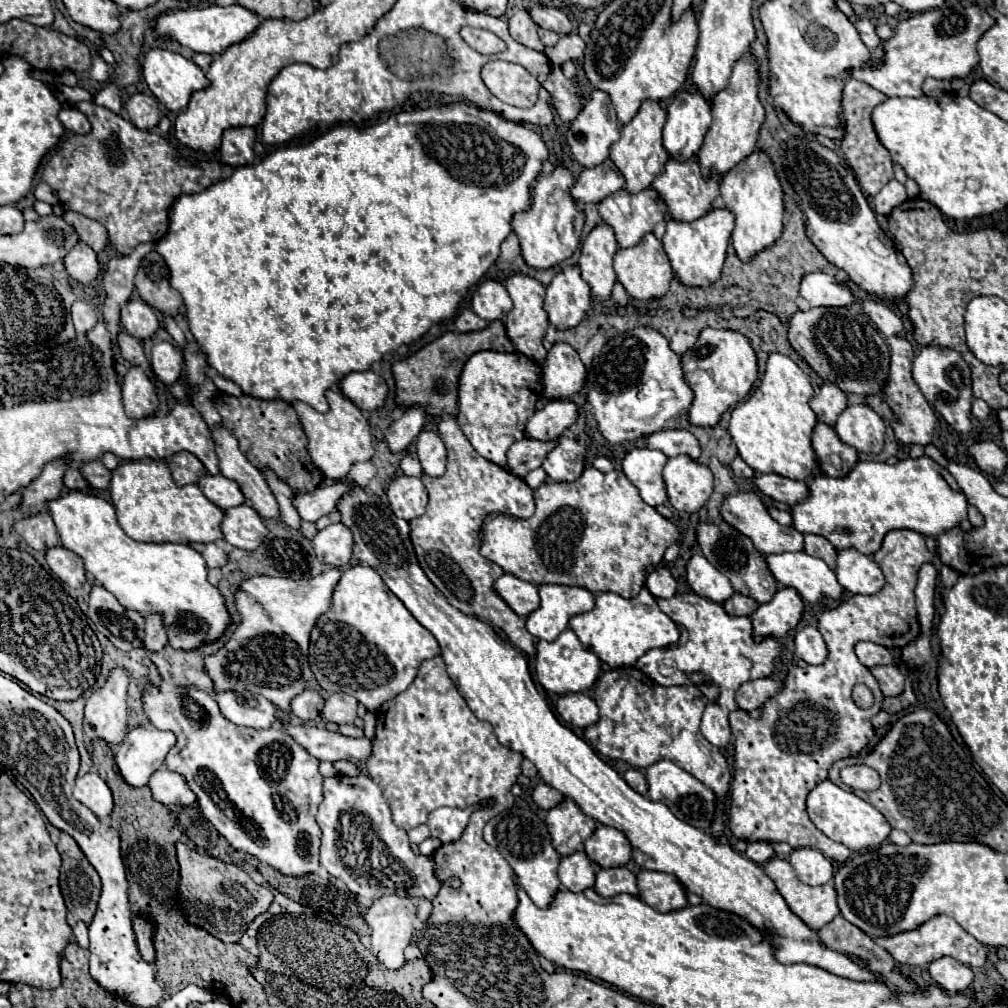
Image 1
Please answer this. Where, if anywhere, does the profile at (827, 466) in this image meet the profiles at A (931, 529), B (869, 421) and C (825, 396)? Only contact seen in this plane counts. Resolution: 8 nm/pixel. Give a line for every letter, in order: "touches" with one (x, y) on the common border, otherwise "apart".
A: touches (838, 476)
B: touches (843, 441)
C: touches (825, 423)

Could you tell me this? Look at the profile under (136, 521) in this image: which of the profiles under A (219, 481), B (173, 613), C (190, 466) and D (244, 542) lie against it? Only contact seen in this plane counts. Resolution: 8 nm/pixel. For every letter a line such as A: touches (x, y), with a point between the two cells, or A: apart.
A: touches (208, 499)
B: touches (136, 539)
C: touches (173, 478)
D: touches (220, 525)

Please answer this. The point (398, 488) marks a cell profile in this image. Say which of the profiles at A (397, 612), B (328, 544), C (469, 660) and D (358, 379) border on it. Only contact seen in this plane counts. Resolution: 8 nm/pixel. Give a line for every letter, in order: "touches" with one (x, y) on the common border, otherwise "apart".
A: apart
B: apart
C: touches (393, 511)
D: apart

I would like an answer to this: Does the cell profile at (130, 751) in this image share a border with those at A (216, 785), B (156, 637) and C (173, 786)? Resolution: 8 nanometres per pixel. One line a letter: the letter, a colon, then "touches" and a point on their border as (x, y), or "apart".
A: touches (169, 731)
B: apart
C: touches (153, 773)

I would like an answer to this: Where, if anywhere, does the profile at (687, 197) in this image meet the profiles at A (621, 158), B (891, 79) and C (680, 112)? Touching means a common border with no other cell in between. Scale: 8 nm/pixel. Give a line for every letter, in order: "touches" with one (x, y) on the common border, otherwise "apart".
A: touches (660, 173)
B: apart
C: touches (682, 162)

